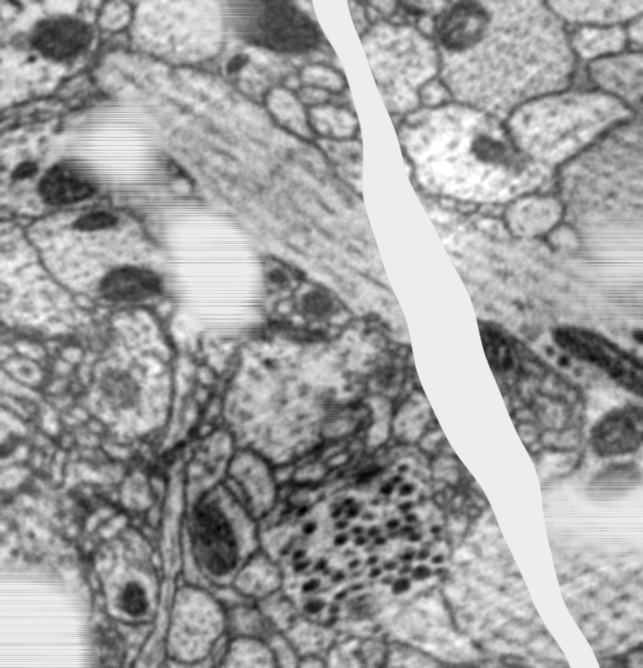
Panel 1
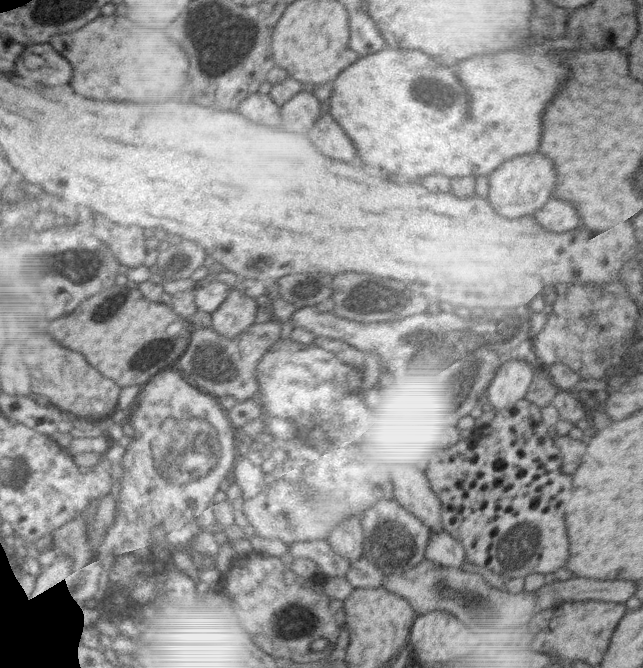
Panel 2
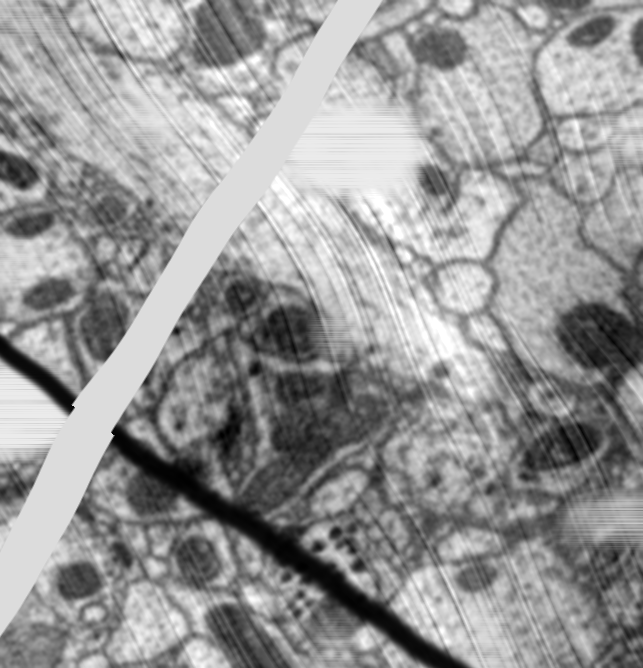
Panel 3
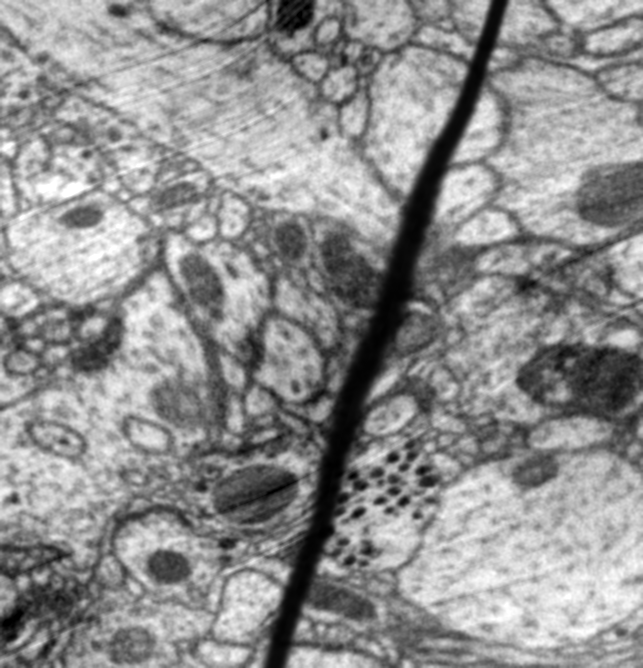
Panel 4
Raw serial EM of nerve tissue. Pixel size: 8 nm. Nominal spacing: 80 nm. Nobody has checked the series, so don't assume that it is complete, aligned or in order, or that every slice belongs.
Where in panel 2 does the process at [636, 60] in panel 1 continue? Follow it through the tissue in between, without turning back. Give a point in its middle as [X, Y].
[611, 22]

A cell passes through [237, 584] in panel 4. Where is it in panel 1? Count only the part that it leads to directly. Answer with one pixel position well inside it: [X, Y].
[195, 619]

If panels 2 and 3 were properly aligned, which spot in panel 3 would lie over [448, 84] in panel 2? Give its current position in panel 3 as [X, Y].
[454, 183]

